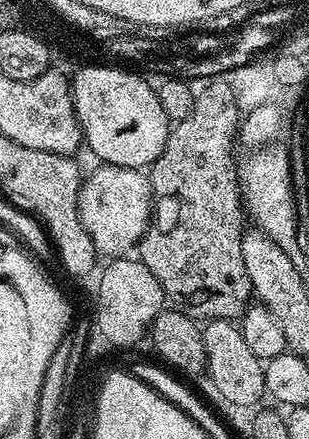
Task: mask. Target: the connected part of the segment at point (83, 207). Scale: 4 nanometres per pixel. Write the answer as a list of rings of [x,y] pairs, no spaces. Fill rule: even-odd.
[[[115,164],[97,165],[94,173],[82,181],[82,190],[78,195],[78,213],[84,230],[92,238],[96,250],[103,257],[118,258],[135,247],[152,219],[154,207],[154,188],[145,171],[137,168],[125,168]]]

